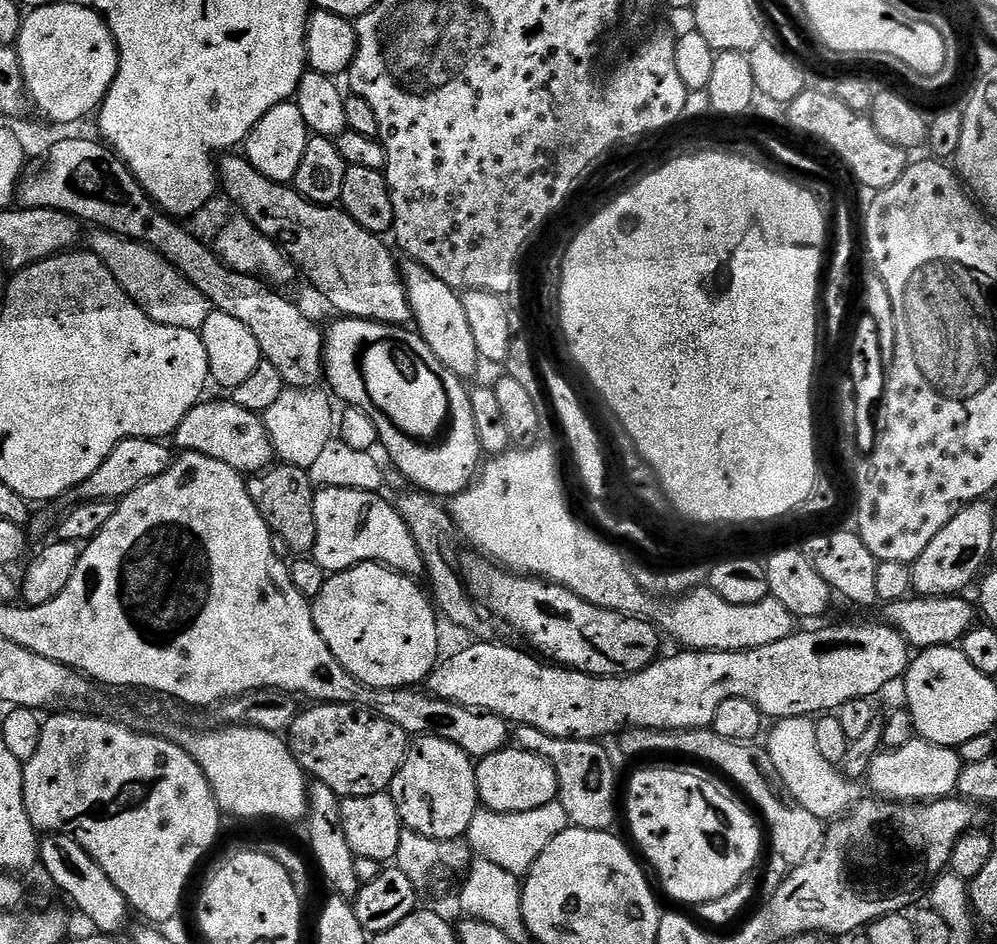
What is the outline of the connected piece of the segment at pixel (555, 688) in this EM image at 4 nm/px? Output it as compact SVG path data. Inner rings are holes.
M887 622L879 623L832 624L829 628L816 628L813 632L796 630L778 642L743 648L741 652L680 650L677 656L661 655L650 666L629 676L589 676L587 672L551 666L543 659L529 654L523 647L472 644L454 653L448 661L445 659L437 663L427 678L426 688L438 700L449 700L467 708L492 712L507 720L509 725L533 728L563 740L599 741L604 738L600 736L608 736L611 732L619 734L634 728L649 728L655 732L685 732L691 728L706 728L714 722L718 706L730 698L754 702L760 715L773 721L795 716L812 718L817 714L835 713L846 702L876 698L887 684L895 680L897 683L907 672L910 645L904 641L897 628Z

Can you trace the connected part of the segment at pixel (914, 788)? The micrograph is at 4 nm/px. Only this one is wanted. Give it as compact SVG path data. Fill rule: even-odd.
M919 738L906 746L881 751L872 760L866 784L873 788L877 797L897 802L927 802L943 800L956 792L960 777L959 751L955 748L931 744Z

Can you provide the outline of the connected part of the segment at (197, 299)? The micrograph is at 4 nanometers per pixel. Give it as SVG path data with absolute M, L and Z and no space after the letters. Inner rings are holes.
M103 230L93 233L87 247L106 262L122 290L126 290L128 297L154 322L162 326L178 326L182 330L198 330L204 325L210 311L207 298L165 256L160 256L139 240L128 240L125 236Z

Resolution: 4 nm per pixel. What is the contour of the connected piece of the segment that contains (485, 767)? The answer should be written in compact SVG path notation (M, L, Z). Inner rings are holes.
M505 746L494 754L479 757L476 764L476 785L481 805L489 812L518 814L538 810L558 796L558 778L554 766L536 752Z

